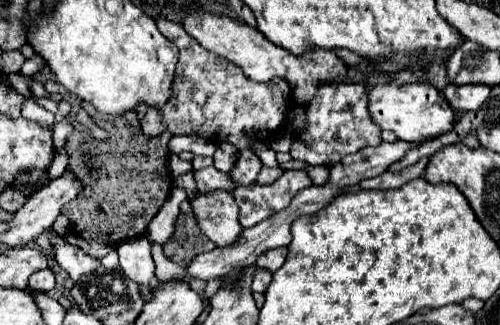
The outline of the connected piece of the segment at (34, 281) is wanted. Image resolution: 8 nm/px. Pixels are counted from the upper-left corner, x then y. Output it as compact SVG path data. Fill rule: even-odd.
M43 269L43 271L37 271L29 277L29 287L35 289L35 291L51 291L55 287L55 275L51 269Z

